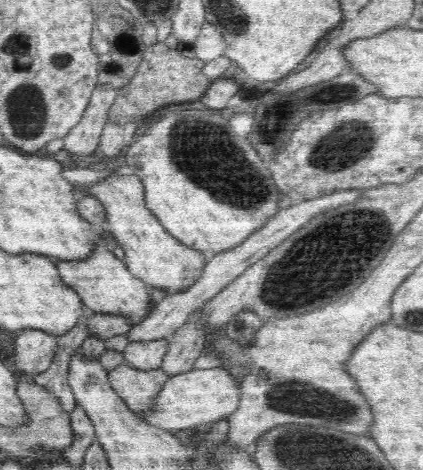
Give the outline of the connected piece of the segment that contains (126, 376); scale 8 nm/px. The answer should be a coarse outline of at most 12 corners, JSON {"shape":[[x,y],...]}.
{"shape":[[125,362],[108,370],[113,390],[137,414],[151,412],[169,377]]}

